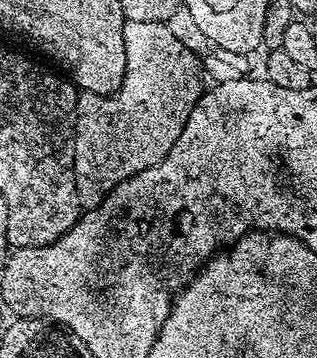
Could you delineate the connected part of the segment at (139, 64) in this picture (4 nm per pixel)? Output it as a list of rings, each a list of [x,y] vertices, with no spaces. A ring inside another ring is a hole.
[[[128,20],[123,25],[123,33],[125,34],[125,78],[121,82],[121,86],[111,96],[98,96],[92,92],[84,92],[80,95],[77,106],[75,107],[75,163],[73,165],[73,171],[75,173],[77,194],[79,195],[80,201],[87,206],[94,206],[101,203],[125,178],[129,178],[133,174],[137,174],[141,170],[145,170],[149,166],[161,162],[161,158],[165,158],[165,154],[169,154],[169,149],[173,147],[173,142],[177,142],[181,130],[185,130],[185,122],[189,118],[193,106],[205,91],[203,72],[199,69],[200,57],[192,50],[189,50],[172,33],[166,22],[133,22],[132,20]]]

